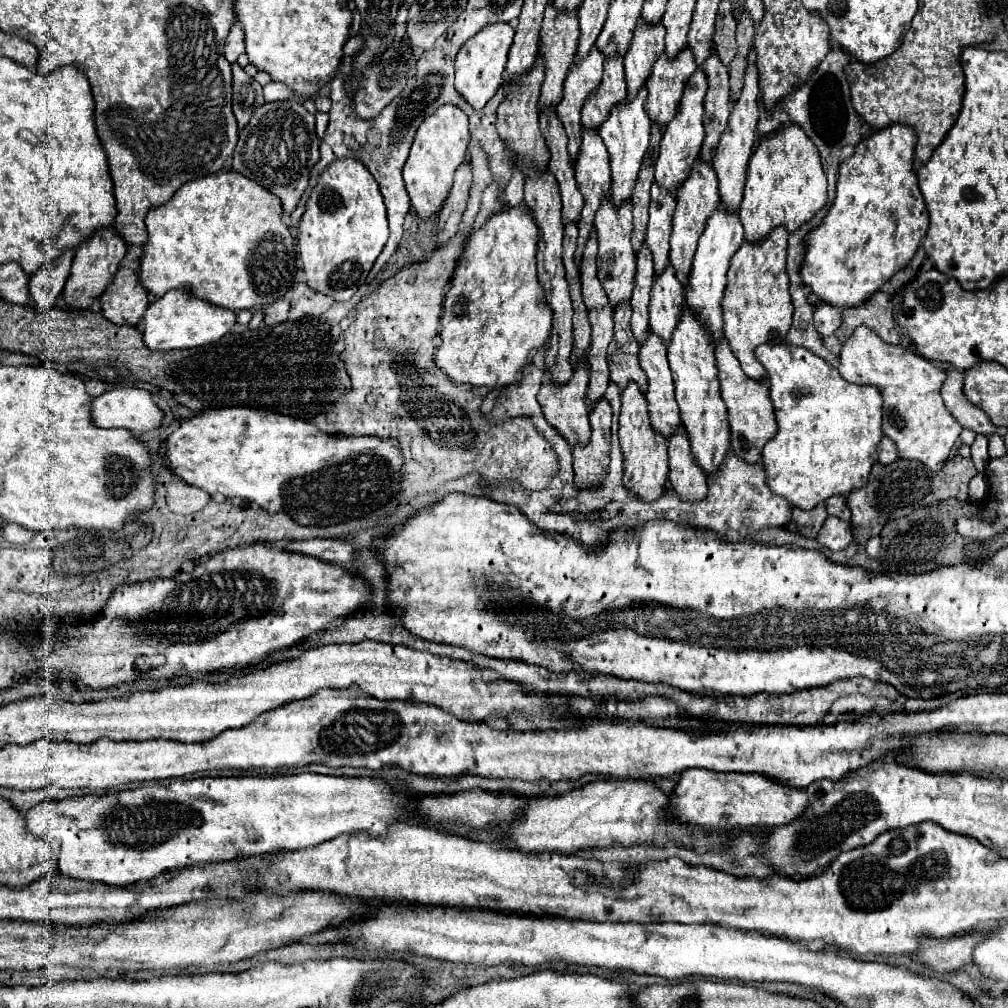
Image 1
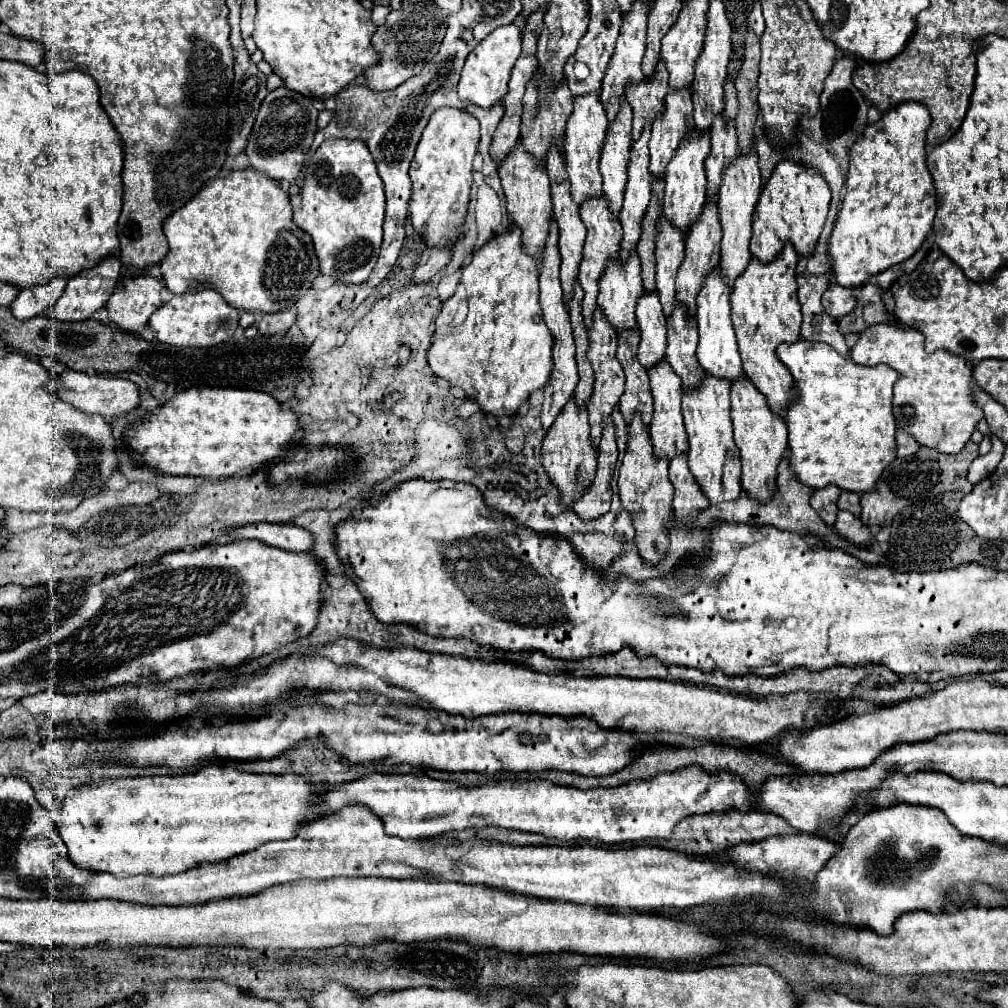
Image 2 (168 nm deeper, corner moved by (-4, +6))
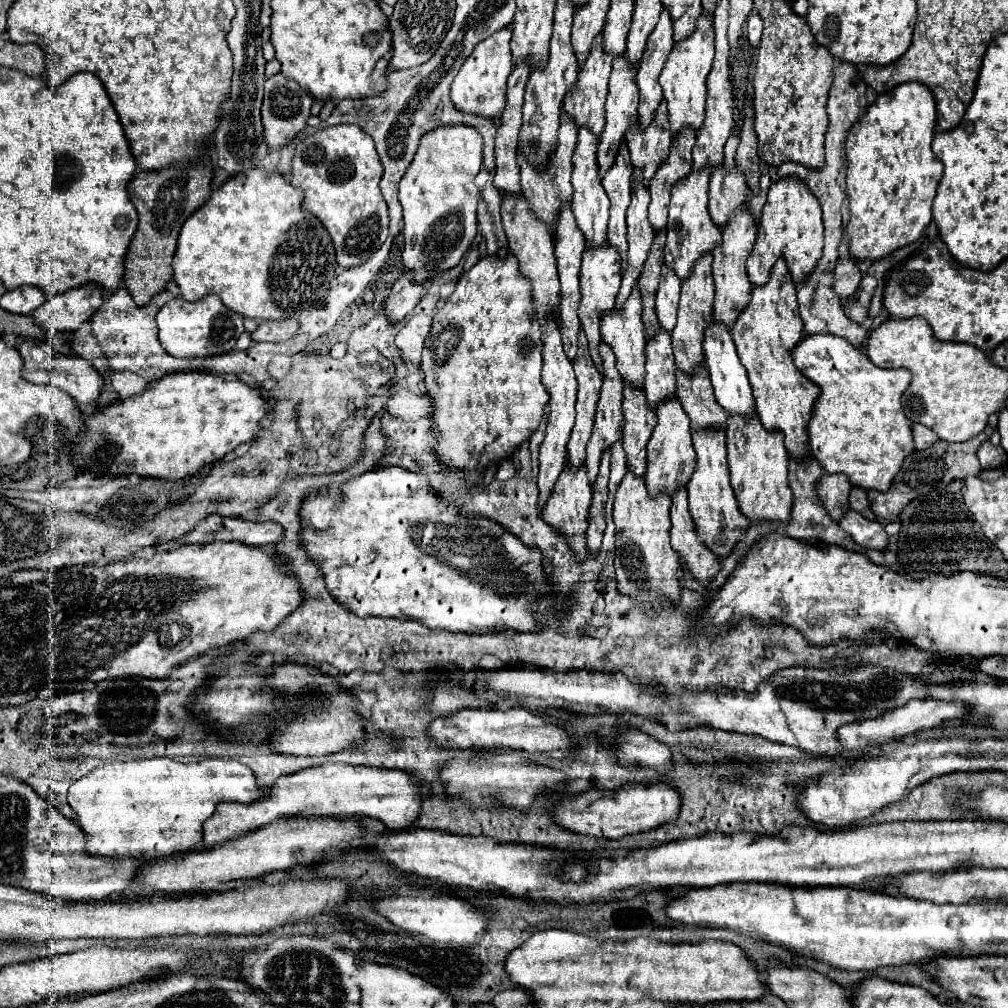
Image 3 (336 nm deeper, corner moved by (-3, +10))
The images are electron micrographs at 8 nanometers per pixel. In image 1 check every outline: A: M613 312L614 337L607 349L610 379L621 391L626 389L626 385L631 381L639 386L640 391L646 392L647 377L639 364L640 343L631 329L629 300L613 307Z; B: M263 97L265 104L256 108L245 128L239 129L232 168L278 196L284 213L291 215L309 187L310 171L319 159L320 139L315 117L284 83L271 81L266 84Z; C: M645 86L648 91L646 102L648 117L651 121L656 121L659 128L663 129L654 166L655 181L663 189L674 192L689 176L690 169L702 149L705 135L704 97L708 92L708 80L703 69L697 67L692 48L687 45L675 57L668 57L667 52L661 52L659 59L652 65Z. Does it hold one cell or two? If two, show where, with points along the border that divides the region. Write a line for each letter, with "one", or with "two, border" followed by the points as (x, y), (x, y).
A: one
B: two, border (298, 98), (288, 97), (265, 103)
C: two, border (697, 67), (687, 79), (675, 113), (663, 129)

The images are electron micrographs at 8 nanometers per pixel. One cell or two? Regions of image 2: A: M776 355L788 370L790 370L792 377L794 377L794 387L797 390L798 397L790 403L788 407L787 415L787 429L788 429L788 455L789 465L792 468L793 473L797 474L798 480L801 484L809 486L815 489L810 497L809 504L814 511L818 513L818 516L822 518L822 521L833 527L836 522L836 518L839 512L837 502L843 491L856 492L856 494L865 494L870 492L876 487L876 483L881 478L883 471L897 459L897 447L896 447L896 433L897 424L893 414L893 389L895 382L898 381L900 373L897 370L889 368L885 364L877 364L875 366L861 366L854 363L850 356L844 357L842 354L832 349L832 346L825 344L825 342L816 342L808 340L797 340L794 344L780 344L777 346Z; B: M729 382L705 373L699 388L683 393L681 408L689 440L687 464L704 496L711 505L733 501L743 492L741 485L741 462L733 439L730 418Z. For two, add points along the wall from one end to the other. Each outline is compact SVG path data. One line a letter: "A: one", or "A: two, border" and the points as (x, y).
A: two, border (815, 489), (828, 484), (834, 484), (843, 490)
B: one

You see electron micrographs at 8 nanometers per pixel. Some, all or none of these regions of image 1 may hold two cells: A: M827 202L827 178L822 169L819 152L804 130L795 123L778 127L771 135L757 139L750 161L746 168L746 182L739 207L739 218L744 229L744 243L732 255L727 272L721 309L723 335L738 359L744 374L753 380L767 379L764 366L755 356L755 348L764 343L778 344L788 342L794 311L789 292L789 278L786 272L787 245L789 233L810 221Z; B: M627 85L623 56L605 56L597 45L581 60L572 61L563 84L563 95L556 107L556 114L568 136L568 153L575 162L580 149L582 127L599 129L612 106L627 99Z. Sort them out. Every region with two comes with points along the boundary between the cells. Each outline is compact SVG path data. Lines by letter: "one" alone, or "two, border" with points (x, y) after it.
A: two, border (788, 233), (782, 225), (779, 225), (760, 239), (745, 239)
B: two, border (605, 56), (602, 62), (602, 74), (599, 83), (581, 105), (580, 122), (582, 126)

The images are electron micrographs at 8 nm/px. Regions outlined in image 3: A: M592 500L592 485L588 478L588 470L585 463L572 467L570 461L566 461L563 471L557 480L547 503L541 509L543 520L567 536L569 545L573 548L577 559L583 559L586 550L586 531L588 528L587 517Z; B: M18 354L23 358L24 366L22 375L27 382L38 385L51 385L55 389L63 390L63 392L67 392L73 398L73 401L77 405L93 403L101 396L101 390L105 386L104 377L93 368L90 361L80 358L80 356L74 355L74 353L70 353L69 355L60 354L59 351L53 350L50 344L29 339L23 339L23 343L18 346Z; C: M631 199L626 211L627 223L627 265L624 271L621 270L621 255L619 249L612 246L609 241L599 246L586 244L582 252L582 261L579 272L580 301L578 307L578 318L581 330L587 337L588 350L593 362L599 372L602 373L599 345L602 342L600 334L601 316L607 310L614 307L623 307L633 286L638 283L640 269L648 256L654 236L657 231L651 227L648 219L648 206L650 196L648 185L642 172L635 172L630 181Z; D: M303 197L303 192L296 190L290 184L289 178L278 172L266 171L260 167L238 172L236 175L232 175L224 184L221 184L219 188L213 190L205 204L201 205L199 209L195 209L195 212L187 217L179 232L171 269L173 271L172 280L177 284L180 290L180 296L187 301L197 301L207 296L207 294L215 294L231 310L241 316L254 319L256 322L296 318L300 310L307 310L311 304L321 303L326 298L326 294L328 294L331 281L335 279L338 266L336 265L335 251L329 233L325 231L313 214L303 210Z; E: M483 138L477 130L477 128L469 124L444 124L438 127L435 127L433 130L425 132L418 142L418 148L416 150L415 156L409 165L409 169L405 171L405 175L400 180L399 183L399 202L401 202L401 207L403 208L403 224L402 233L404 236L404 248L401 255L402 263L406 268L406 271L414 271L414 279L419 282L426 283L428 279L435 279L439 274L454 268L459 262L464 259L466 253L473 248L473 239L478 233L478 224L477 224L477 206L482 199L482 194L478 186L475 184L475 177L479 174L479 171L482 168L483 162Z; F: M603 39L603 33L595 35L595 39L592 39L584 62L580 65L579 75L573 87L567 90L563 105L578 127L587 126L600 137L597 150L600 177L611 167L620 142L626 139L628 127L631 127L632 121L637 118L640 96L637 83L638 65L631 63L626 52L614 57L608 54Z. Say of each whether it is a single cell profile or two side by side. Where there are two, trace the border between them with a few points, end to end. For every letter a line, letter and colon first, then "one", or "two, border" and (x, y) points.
A: one
B: one
C: two, border (622, 271), (618, 292), (615, 297), (615, 306)
D: one
E: one
F: two, border (614, 57), (603, 105), (604, 126), (599, 136)

